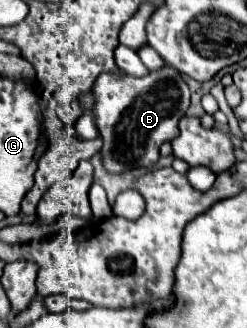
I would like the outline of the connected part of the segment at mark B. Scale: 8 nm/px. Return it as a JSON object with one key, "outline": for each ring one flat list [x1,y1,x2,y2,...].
{"outline":[[163,67,163,71,153,71,141,79,103,73,97,77,91,93,93,121,103,139,103,167,109,173,153,167,159,161,161,143,179,135,177,123,189,109,189,87,179,71,171,67]]}

